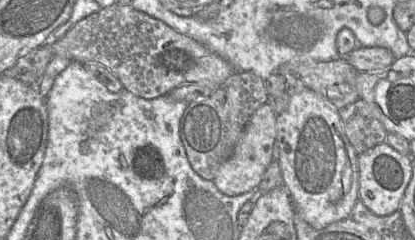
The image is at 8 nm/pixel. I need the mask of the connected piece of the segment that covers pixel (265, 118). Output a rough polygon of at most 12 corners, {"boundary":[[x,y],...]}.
{"boundary":[[269,103],[253,114],[213,179],[236,196],[258,187],[277,159]]}

